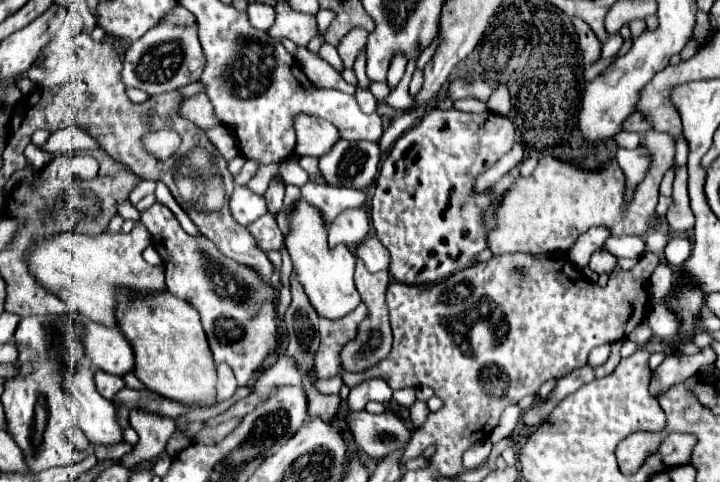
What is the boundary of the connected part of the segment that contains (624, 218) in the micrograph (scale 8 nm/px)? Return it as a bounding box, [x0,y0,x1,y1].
[488,130,674,254]

